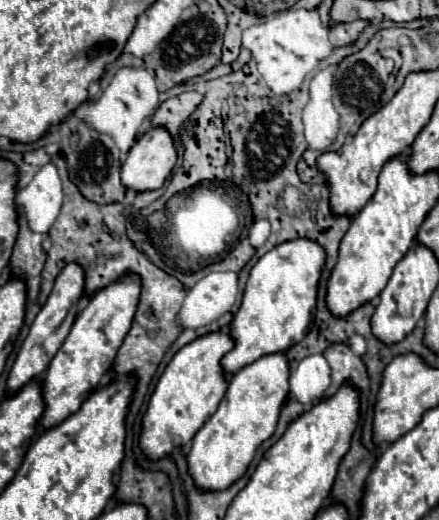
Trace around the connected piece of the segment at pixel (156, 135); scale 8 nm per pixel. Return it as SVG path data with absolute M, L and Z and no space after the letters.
M165 128L145 132L129 150L121 168L121 184L133 192L159 190L177 162L173 140Z

